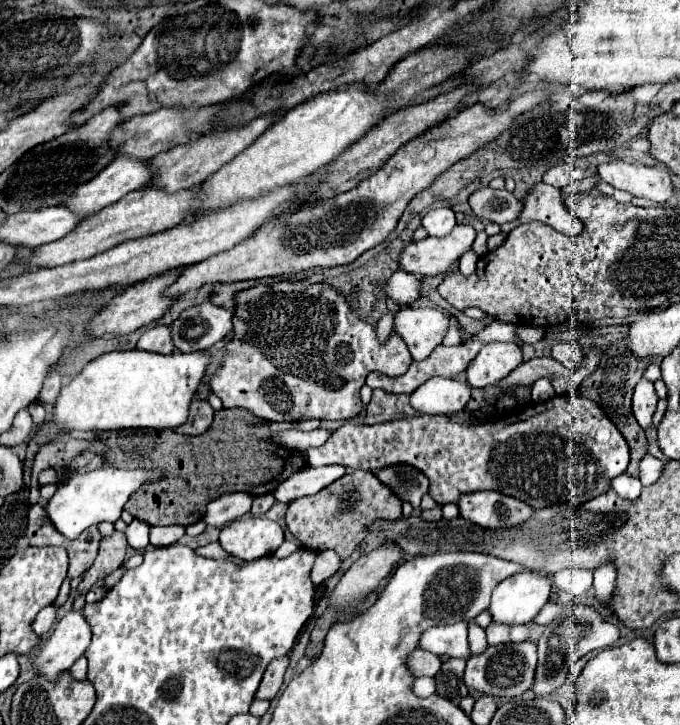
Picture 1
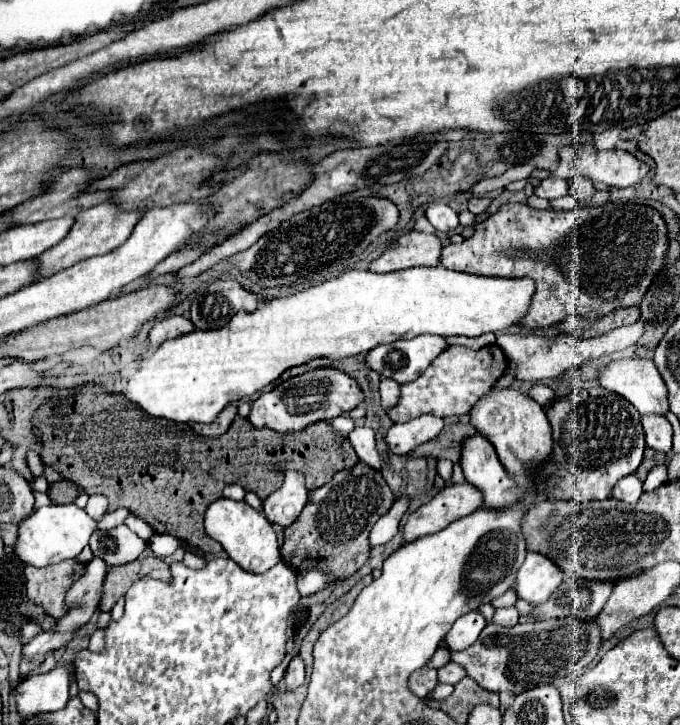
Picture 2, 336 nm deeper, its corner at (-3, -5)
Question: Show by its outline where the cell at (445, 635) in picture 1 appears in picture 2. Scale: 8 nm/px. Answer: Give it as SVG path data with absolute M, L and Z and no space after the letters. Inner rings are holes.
M469 612L455 620L453 628L445 636L445 644L451 652L459 652L469 648L485 628L485 618L479 612Z

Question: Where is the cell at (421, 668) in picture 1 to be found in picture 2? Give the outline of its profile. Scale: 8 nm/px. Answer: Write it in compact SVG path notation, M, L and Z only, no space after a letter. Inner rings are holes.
M449 662L449 664L445 664L443 668L439 668L439 670L437 670L437 676L439 676L439 682L457 684L457 682L465 676L465 672L463 672L463 668L461 668L459 664Z

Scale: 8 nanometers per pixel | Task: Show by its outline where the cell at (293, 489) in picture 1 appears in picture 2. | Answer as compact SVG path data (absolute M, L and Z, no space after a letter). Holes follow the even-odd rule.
M287 472L283 486L273 492L263 502L263 512L269 522L279 526L289 526L301 514L309 500L309 490L305 488L305 474L303 472Z

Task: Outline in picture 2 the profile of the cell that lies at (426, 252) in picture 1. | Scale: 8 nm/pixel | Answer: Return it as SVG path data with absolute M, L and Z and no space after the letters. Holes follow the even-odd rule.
M409 232L389 250L369 264L371 272L395 272L415 266L437 266L441 258L441 240L435 234Z

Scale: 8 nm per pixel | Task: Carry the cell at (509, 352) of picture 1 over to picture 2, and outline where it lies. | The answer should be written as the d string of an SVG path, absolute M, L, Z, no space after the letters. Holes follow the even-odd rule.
M495 386L471 408L469 422L495 446L501 464L507 466L507 472L511 472L511 476L515 476L515 482L523 486L525 494L533 496L535 492L531 492L531 484L523 480L523 472L527 472L527 468L535 468L539 460L545 460L551 454L551 424L545 416L545 410L531 396L515 388Z

